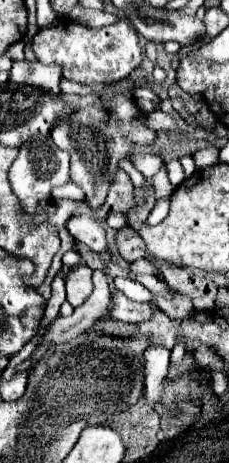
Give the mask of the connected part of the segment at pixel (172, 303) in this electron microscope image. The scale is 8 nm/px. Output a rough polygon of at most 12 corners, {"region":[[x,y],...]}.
{"region":[[174,292],[174,298],[154,296],[166,316],[176,320],[192,312],[192,300]]}

